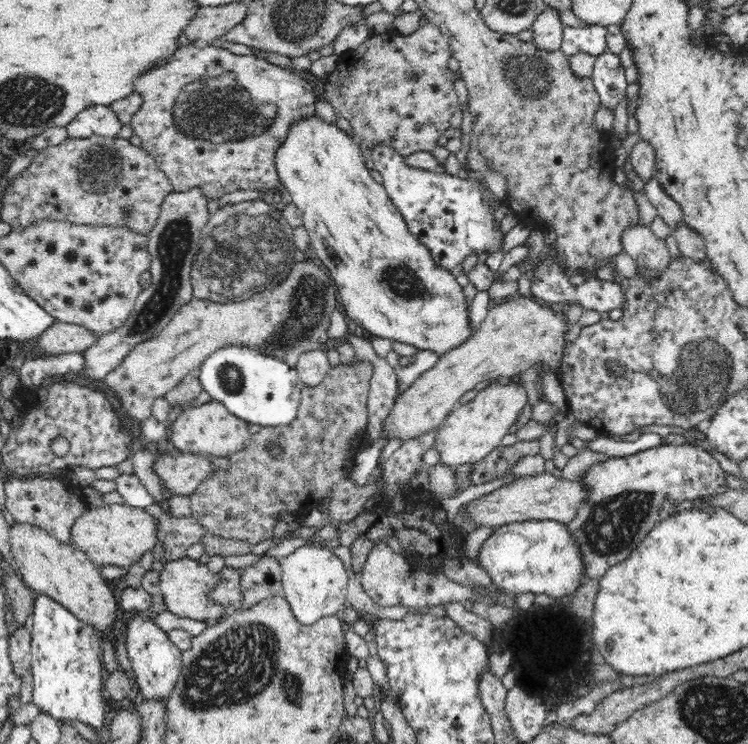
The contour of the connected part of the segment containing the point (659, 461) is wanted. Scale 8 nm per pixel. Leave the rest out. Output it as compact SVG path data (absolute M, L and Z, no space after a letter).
M668 443L636 454L603 457L598 463L586 468L578 479L586 489L586 496L574 518L564 523L570 533L570 539L574 539L580 549L585 580L598 581L611 566L626 560L635 546L638 546L659 522L670 515L678 514L676 506L686 500L706 500L708 497L711 500L712 497L730 490L726 483L727 477L720 464L706 450L688 443L680 446Z

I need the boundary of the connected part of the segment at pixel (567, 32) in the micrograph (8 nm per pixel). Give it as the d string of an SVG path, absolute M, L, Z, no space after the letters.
M587 26L584 28L563 28L560 50L566 56L588 53L594 57L608 50L606 46L606 27Z

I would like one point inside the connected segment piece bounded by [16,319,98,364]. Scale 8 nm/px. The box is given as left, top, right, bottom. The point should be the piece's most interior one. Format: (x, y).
(61, 337)

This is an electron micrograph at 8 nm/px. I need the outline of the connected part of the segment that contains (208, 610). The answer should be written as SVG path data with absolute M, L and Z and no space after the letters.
M182 556L178 560L168 561L160 573L160 593L163 595L163 603L166 611L180 618L190 618L200 622L212 623L224 612L226 606L221 602L215 602L211 598L211 592L219 585L222 573L217 573L208 569L206 563L201 563L198 559Z

